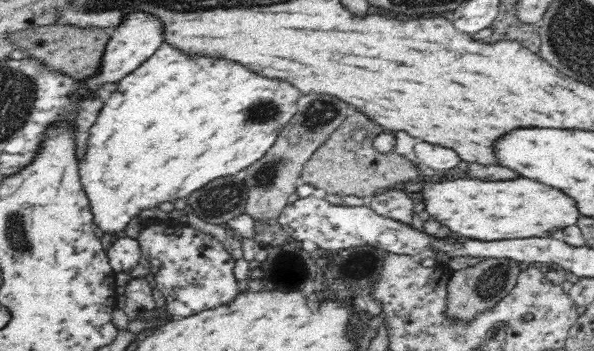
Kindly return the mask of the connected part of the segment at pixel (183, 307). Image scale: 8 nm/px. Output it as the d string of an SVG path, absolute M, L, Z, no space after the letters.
M180 220L144 221L136 242L151 263L150 272L156 276L156 292L165 296L169 316L186 318L225 305L241 291L234 275L235 259L223 244Z

